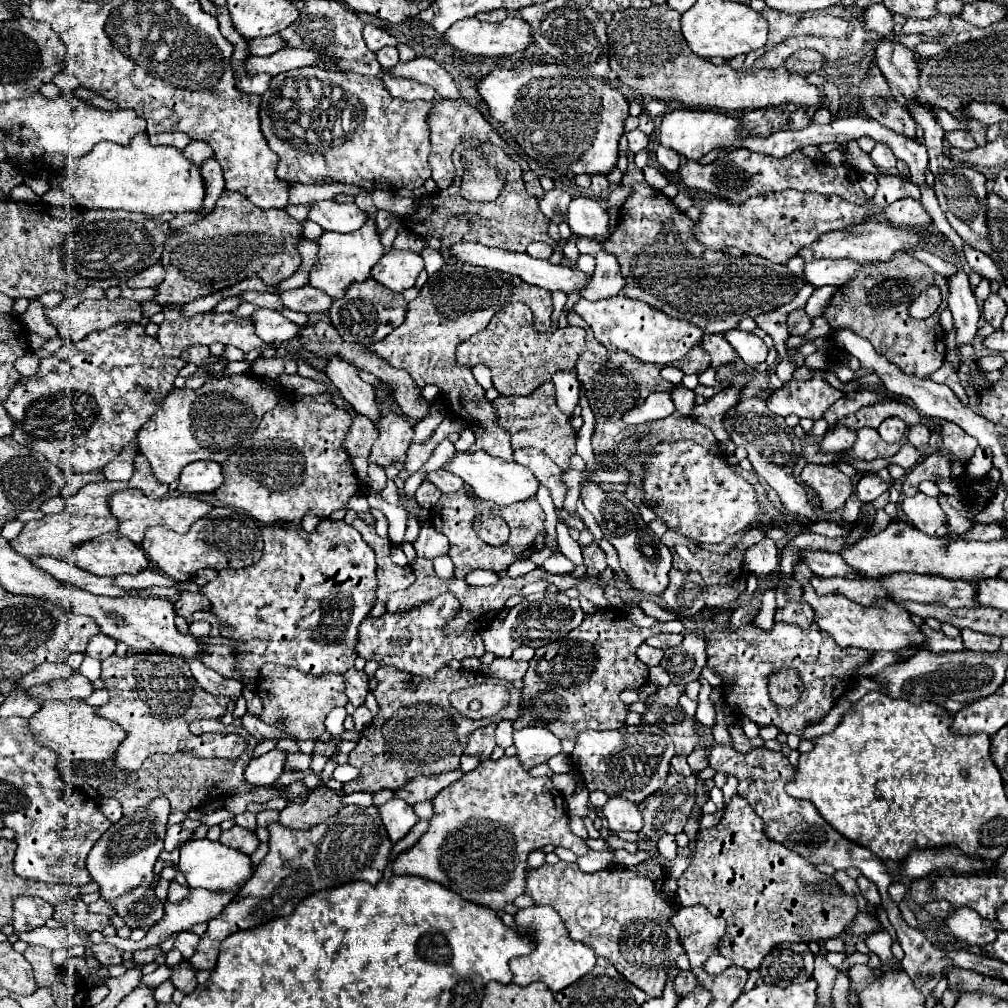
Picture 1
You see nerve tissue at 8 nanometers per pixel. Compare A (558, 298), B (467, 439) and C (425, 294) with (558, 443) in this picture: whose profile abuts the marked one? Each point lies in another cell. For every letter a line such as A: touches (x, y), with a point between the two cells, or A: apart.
A: apart
B: apart
C: touches (500, 425)

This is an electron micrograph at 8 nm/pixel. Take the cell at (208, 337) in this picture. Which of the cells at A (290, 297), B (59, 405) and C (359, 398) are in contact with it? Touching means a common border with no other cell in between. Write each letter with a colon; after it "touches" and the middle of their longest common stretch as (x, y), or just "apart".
A: apart
B: touches (158, 341)
C: apart

